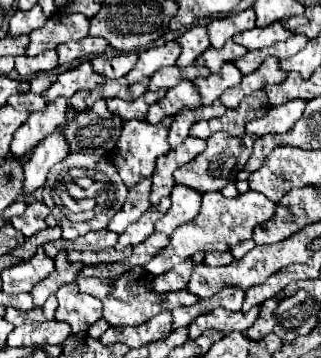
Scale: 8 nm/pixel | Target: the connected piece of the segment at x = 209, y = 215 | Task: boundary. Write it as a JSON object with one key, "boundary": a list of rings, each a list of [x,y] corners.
{"boundary":[[[247,191],[245,195],[239,195],[233,199],[227,199],[221,193],[203,193],[199,215],[191,223],[185,223],[183,227],[179,227],[179,231],[171,235],[169,247],[159,251],[145,265],[145,269],[151,275],[161,275],[163,271],[169,271],[173,265],[185,261],[189,255],[195,255],[197,251],[229,251],[237,243],[251,239],[253,229],[259,223],[273,219],[275,211],[277,211],[277,203],[259,195],[257,191]]]}

